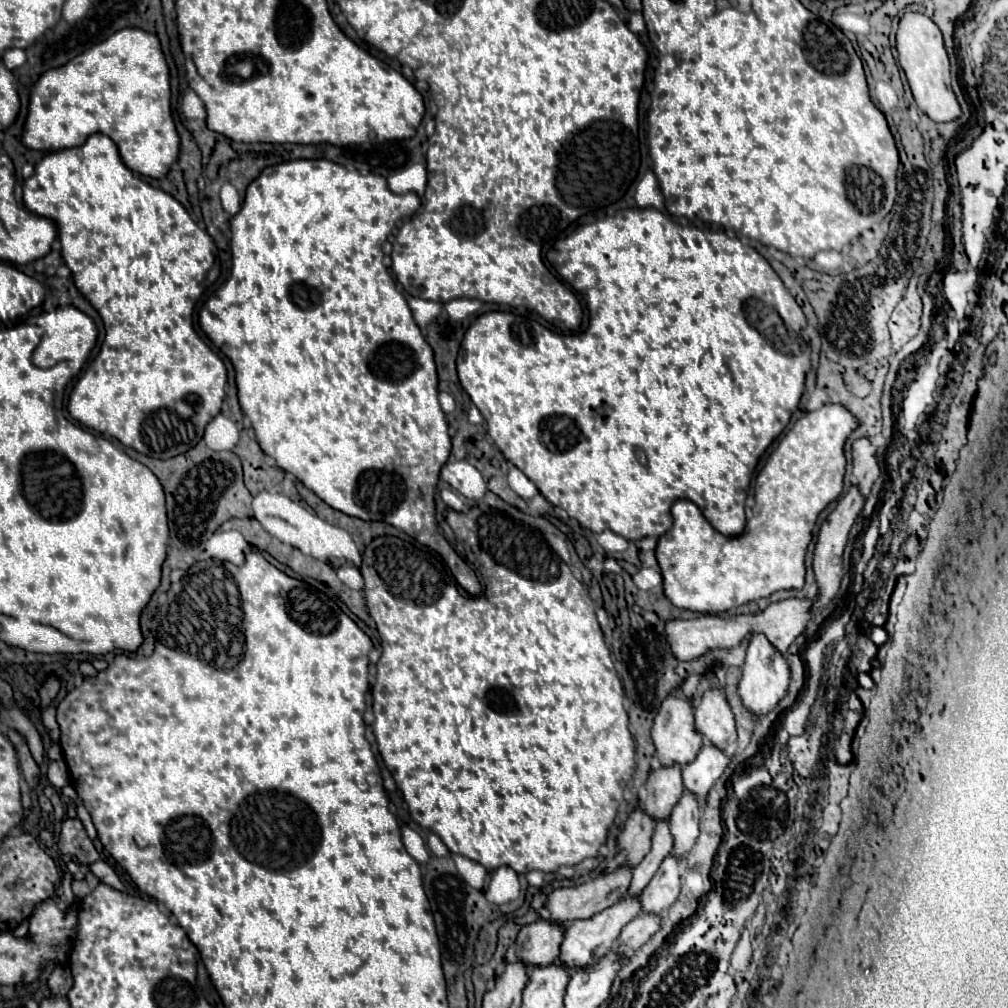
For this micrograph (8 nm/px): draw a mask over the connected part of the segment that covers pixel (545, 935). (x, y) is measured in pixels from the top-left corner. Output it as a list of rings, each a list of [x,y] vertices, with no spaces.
[[[538,919],[520,929],[516,957],[528,965],[548,965],[558,959],[558,947],[562,945],[562,939],[564,925]]]

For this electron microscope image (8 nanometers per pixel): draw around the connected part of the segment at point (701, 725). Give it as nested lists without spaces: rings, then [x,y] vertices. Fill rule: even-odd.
[[[724,687],[708,689],[696,697],[696,729],[704,735],[704,741],[712,741],[720,749],[730,751],[736,743],[736,719],[726,697]]]

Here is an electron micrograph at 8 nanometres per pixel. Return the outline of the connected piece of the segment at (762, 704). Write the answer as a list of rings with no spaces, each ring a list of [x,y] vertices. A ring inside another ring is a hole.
[[[752,635],[750,645],[746,649],[746,661],[742,667],[744,675],[738,687],[738,693],[744,701],[744,705],[756,713],[756,715],[764,715],[770,709],[776,707],[776,703],[788,693],[790,687],[790,679],[792,679],[792,671],[788,665],[788,659],[784,653],[780,653],[768,639],[766,635]]]

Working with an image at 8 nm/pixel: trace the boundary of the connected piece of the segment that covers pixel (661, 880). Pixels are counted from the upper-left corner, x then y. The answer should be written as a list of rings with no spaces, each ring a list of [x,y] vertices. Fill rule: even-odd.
[[[668,855],[652,881],[644,887],[640,901],[642,909],[648,913],[664,913],[680,895],[680,877],[682,877],[682,859]]]

